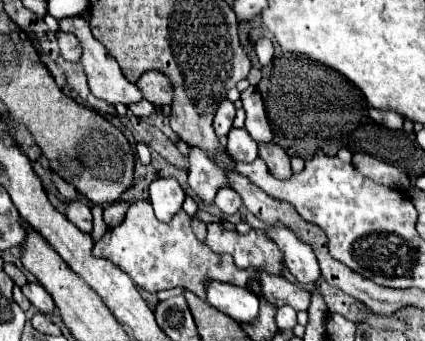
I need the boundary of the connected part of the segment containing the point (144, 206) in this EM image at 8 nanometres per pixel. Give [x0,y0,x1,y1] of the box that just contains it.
[92,201,256,299]

